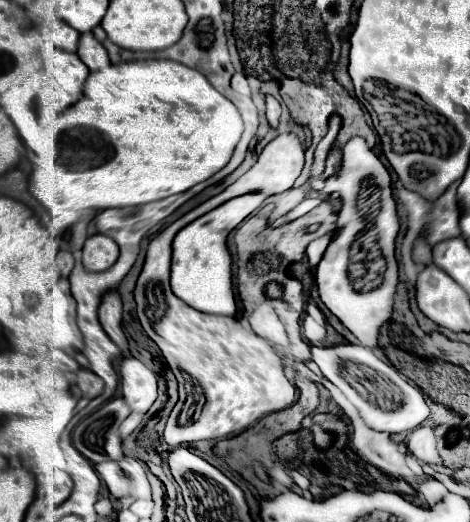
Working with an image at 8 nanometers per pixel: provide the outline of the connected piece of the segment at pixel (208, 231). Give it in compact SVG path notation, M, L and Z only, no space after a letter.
M241 195L229 203L223 203L215 211L205 213L187 227L183 227L173 241L171 259L171 291L189 307L211 315L235 315L235 295L231 281L231 255L227 251L227 235L255 211L267 195Z

